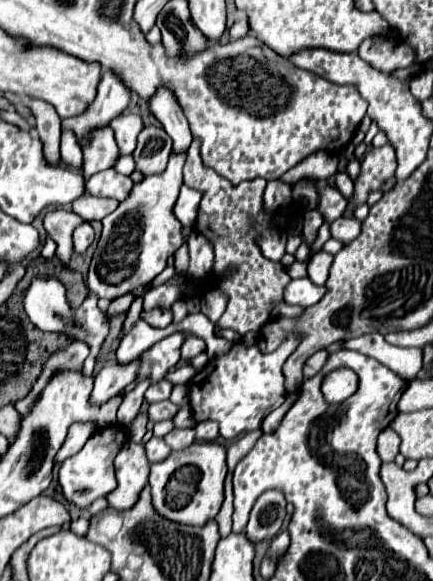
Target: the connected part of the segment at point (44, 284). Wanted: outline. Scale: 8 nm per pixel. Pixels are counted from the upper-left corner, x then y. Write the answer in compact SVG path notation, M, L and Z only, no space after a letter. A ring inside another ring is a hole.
M34 277L24 293L24 311L28 315L28 319L40 329L40 331L48 331L48 333L64 333L70 341L84 341L90 345L90 355L88 359L84 361L84 373L92 373L94 369L94 359L98 357L106 337L108 337L108 331L110 331L110 323L106 323L104 319L104 313L98 309L98 297L96 299L90 299L90 307L88 307L88 301L82 303L78 309L72 309L68 305L68 299L66 299L66 291L64 291L64 285L54 279L54 277ZM96 305L96 307L92 307ZM92 309L94 309L94 315L92 315Z

